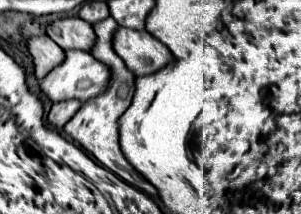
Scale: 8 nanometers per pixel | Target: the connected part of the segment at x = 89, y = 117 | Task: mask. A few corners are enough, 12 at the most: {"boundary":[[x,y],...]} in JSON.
{"boundary":[[97,22],[91,48],[111,68],[109,88],[65,124],[81,148],[127,184],[159,198],[119,144],[135,76],[115,54],[119,24]]}

